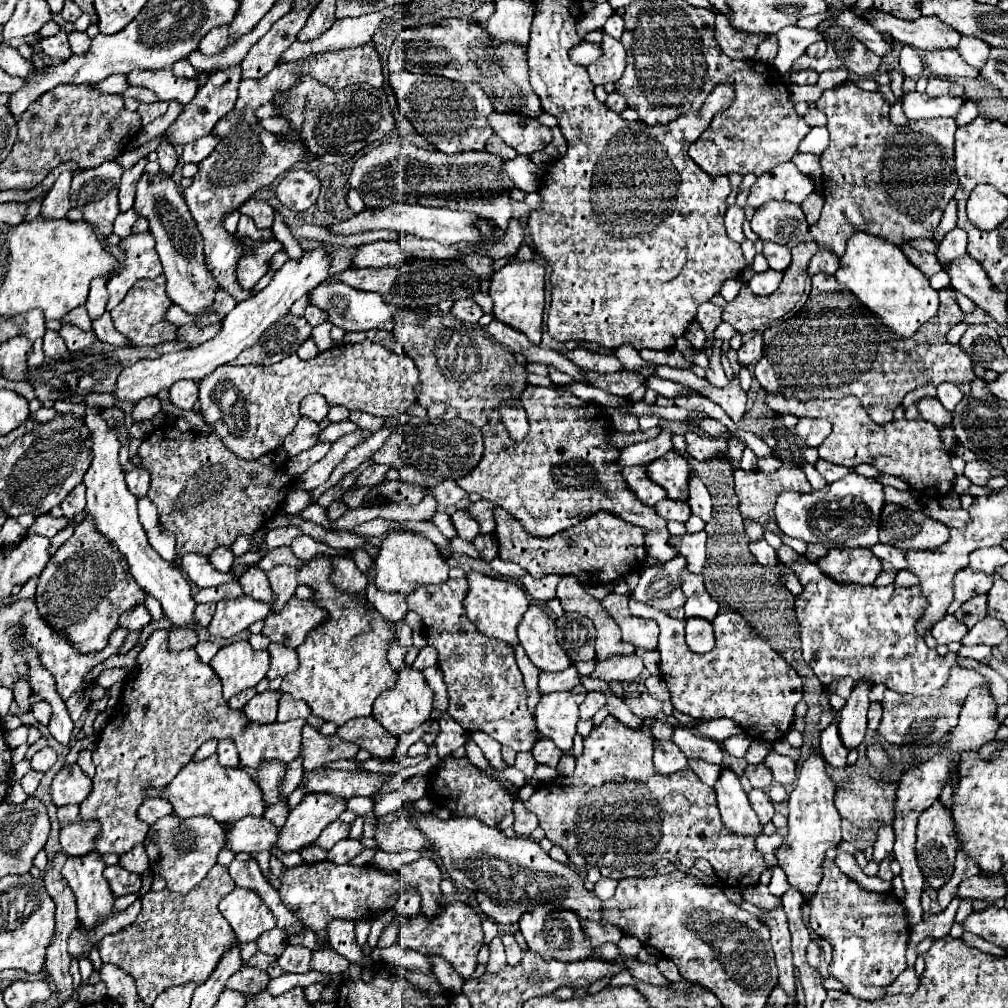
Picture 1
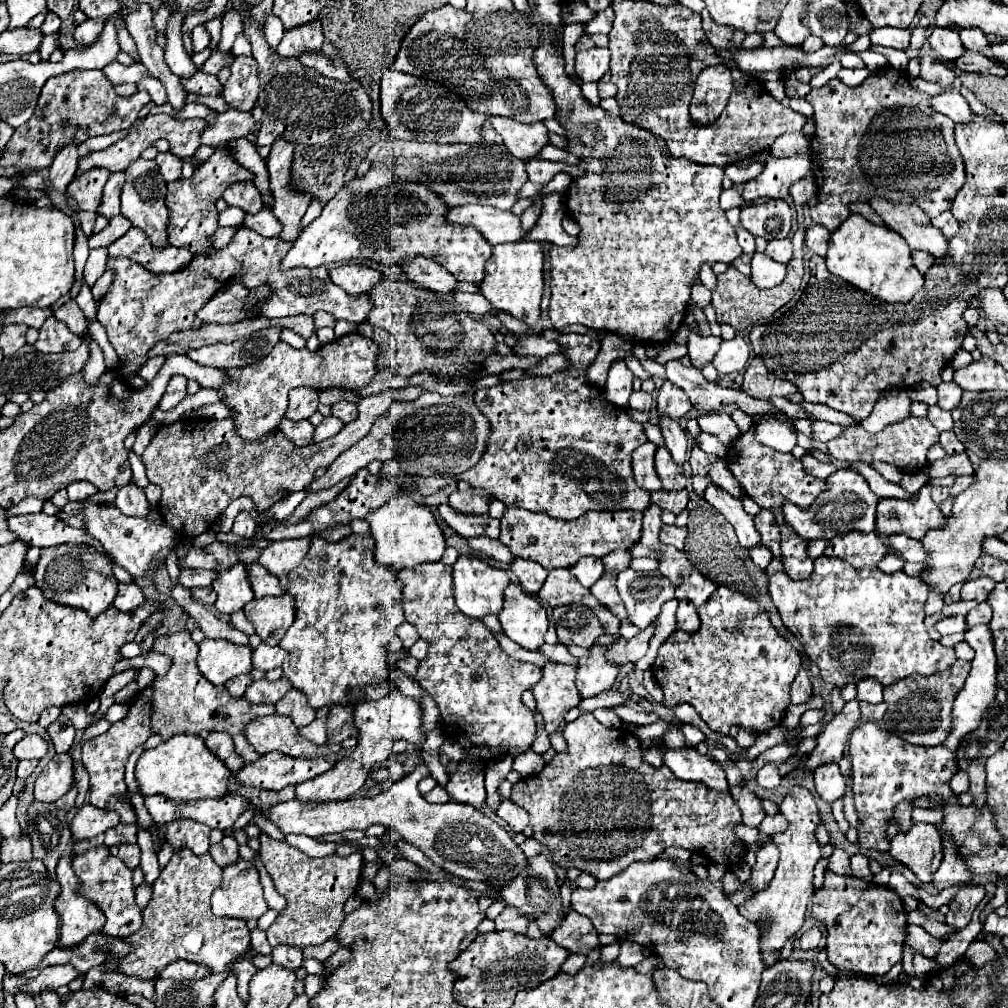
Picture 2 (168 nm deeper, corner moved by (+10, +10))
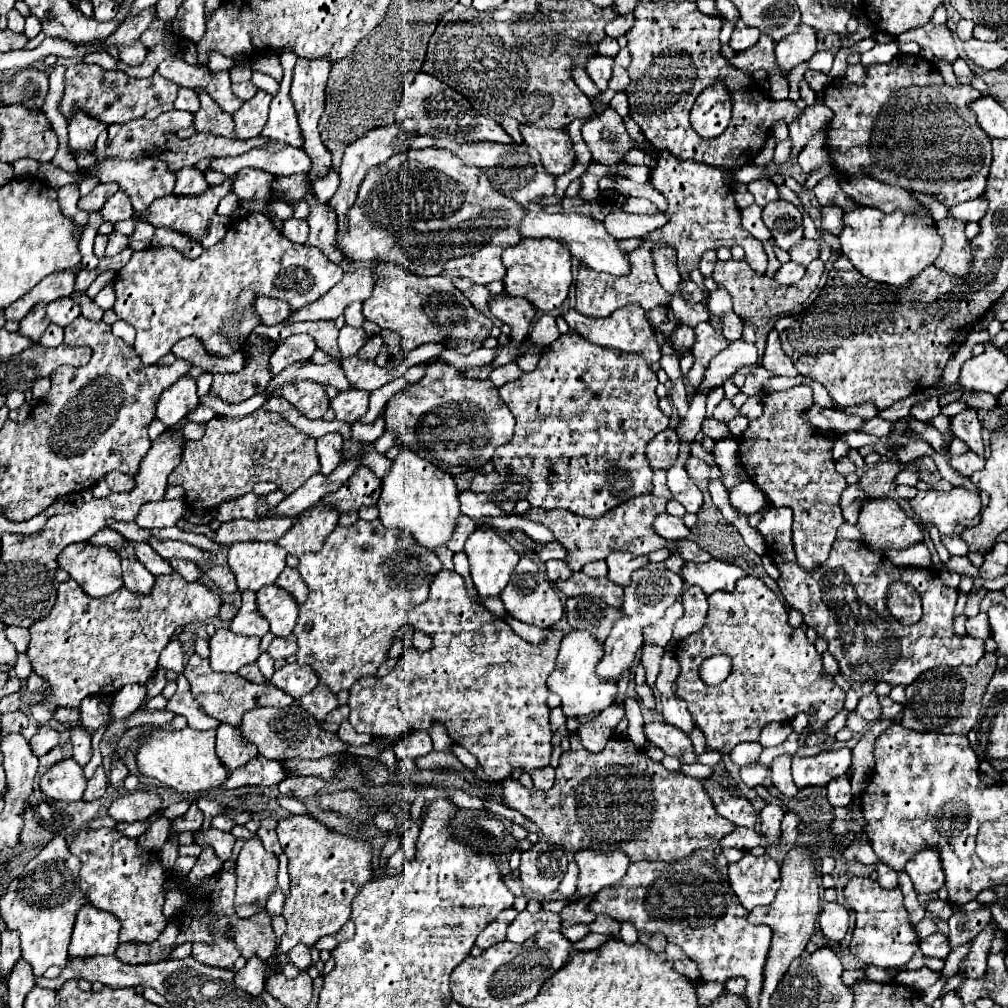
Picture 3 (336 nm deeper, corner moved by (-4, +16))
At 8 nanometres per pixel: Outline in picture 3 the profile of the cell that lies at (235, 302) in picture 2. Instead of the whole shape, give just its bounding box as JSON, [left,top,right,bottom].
[252,296,290,326]

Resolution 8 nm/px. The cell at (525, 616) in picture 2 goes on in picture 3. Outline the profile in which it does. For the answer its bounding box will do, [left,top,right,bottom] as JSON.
[500,556,564,628]

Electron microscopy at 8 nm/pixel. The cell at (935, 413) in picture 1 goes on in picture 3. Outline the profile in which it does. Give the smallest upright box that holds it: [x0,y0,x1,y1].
[952,410,984,454]

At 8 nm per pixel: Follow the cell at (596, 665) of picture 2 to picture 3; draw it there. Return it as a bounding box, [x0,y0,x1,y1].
[596,562,684,682]

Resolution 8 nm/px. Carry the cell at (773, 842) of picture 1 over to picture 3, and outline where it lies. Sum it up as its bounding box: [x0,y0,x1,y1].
[706,782,758,828]

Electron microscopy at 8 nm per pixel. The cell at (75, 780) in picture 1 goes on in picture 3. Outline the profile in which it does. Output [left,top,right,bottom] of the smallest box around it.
[40,758,86,802]

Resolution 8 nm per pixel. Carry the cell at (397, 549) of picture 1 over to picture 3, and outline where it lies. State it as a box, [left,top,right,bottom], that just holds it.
[378,446,460,550]

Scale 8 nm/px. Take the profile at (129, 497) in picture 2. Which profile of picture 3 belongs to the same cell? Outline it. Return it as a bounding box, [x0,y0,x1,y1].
[136,500,186,528]

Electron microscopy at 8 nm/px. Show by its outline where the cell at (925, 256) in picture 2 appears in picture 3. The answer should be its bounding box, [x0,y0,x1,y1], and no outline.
[934,218,972,276]

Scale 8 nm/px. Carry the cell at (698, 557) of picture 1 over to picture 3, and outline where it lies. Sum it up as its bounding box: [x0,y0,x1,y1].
[654,514,690,540]

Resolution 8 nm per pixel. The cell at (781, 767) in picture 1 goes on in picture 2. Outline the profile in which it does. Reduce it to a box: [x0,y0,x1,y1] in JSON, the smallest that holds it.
[756,764,780,788]

